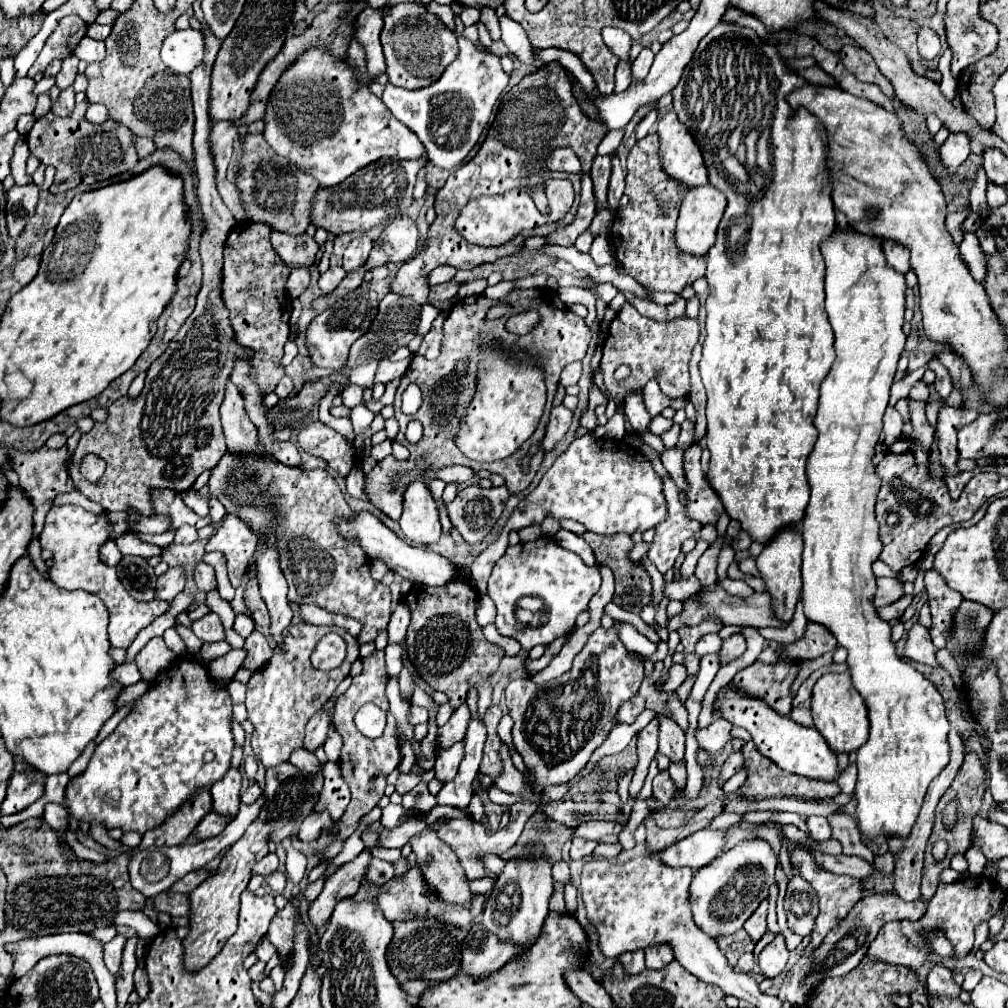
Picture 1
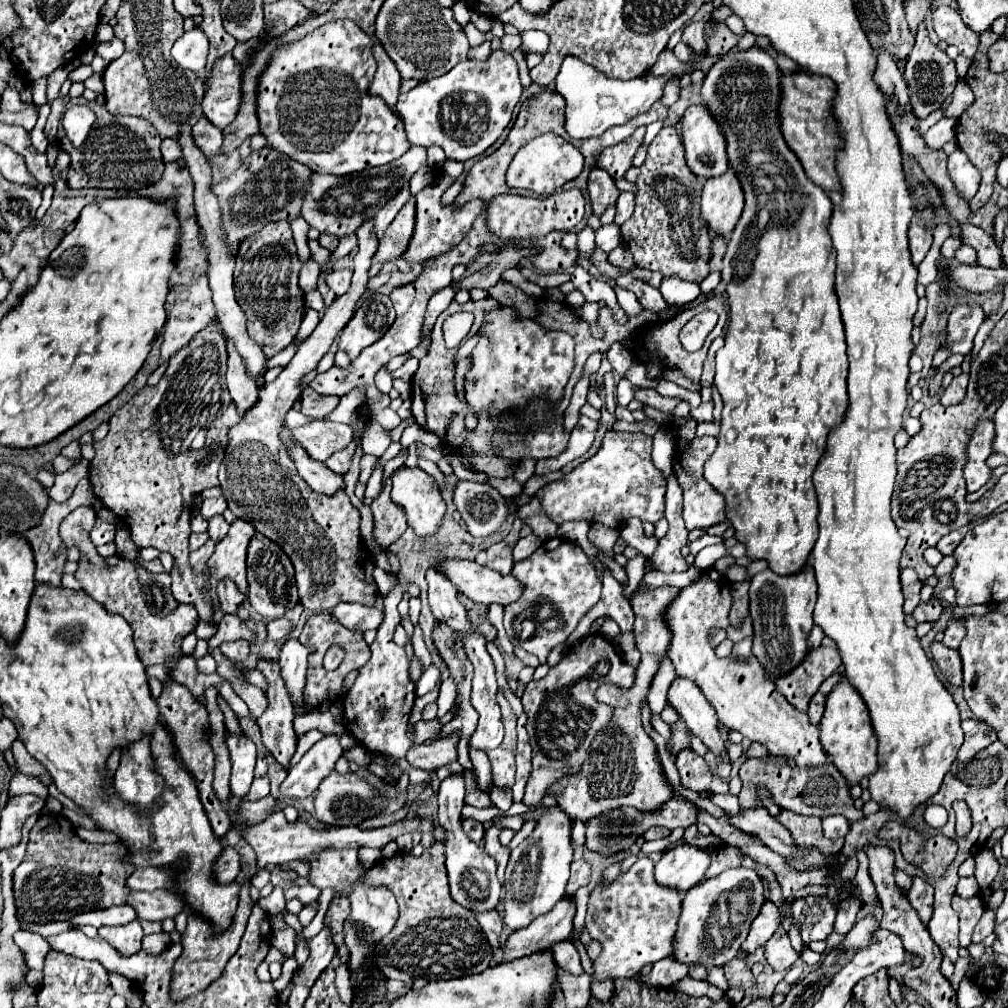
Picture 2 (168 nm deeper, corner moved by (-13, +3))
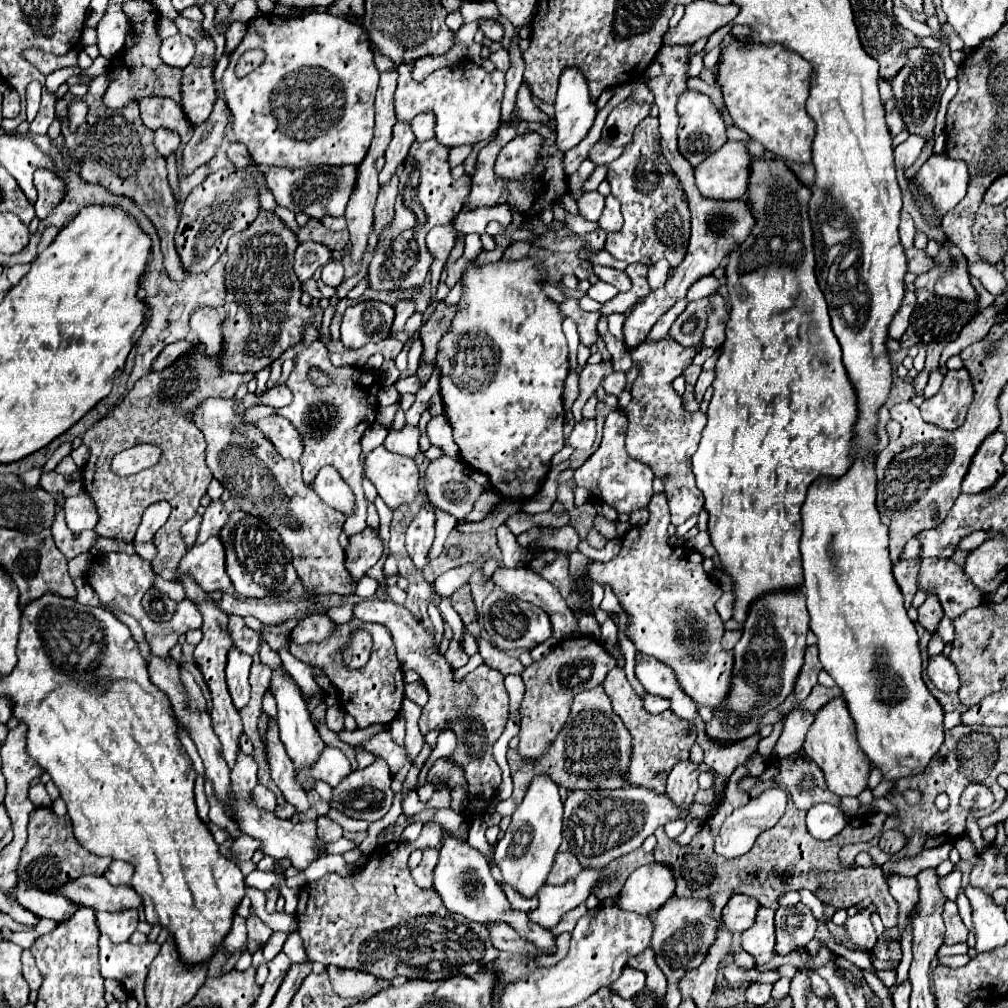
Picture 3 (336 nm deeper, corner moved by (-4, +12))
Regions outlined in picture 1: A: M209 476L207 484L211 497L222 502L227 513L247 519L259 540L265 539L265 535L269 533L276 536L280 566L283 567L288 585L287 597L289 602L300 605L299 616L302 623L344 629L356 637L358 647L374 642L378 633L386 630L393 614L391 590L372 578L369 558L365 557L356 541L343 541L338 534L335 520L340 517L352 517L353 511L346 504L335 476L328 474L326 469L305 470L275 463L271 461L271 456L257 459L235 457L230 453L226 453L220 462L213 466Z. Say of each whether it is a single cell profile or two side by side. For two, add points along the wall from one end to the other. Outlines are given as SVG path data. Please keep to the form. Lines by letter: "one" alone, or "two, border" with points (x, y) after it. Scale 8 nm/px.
A: two, border (299, 604), (312, 603), (328, 611), (353, 617), (361, 625), (356, 637)

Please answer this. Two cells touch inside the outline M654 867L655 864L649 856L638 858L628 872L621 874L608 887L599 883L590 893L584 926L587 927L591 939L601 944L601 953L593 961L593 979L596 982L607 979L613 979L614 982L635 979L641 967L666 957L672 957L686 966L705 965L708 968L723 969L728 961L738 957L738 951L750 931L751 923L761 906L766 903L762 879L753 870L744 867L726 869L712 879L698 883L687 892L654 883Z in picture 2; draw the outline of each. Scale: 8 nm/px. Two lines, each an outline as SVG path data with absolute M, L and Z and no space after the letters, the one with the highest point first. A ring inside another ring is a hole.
M649 856L638 858L628 872L608 887L599 883L590 893L584 926L591 939L601 944L601 953L593 961L596 982L635 979L641 967L670 957L673 952L674 932L685 892L654 883L654 867Z
M737 867L726 869L685 892L670 957L686 966L705 965L722 969L728 961L738 957L751 923L766 903L761 880L753 870Z

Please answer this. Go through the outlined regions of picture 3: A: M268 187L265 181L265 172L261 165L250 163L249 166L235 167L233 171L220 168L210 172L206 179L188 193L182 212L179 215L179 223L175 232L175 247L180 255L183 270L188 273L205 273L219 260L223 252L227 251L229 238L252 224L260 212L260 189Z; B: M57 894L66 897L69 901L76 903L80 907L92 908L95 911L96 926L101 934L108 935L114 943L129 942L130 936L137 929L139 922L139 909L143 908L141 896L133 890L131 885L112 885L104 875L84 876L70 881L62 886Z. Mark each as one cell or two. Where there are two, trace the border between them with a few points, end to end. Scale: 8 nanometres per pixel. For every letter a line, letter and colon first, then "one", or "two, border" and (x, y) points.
A: one
B: two, border (138, 910), (129, 908), (117, 912), (95, 911)

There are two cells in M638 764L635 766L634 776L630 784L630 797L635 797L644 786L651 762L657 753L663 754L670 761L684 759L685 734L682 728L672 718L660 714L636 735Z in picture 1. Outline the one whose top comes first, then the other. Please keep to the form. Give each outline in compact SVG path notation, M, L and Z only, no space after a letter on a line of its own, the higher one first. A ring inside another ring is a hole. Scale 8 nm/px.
M660 714L657 716L659 723L659 746L657 753L663 754L670 761L680 761L684 759L685 734L682 728L674 722L672 718Z
M657 717L652 719L651 722L635 736L637 741L638 764L635 766L634 776L630 784L629 793L630 797L635 797L641 788L644 786L644 781L649 772L651 762L656 758L659 746L659 723Z

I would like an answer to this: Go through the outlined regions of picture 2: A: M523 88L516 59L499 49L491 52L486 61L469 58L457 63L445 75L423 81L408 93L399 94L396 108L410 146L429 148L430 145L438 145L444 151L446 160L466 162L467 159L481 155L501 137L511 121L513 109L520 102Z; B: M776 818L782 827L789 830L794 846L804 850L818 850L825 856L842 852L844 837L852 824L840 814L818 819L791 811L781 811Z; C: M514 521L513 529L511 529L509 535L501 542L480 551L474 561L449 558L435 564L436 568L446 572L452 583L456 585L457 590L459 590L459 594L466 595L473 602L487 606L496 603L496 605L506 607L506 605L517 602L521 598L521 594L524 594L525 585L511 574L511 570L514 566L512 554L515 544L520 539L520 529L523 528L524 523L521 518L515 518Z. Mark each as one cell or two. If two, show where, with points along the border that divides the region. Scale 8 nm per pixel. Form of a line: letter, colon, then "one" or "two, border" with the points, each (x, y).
A: one
B: two, border (822, 819), (821, 830), (827, 838), (843, 838)
C: two, border (474, 560), (502, 574), (510, 574)

